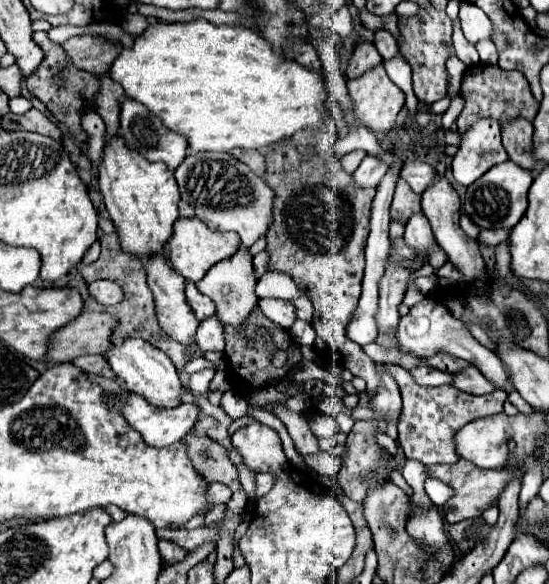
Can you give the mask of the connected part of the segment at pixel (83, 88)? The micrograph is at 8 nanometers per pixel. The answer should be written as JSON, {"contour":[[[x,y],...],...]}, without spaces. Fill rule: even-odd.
{"contour":[[[37,31],[35,33],[35,43],[43,49],[45,59],[39,65],[39,69],[35,71],[35,75],[31,75],[27,79],[27,89],[41,101],[45,101],[47,109],[57,117],[57,121],[61,121],[69,133],[79,141],[79,143],[87,143],[87,133],[81,127],[81,113],[83,109],[95,109],[95,93],[99,89],[99,79],[95,75],[87,75],[85,71],[77,71],[73,61],[69,61],[69,57],[65,57],[65,49],[61,49],[61,45],[53,43],[45,31]]]}

